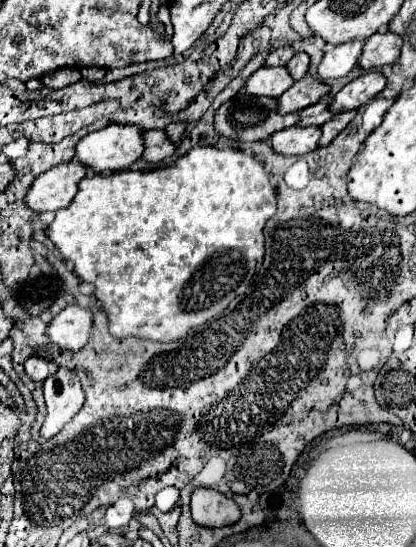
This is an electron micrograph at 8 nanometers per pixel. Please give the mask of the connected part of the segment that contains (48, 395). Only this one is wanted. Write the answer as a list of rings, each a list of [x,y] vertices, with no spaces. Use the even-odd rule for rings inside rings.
[[[63,367],[55,375],[47,377],[47,381],[43,381],[43,397],[47,415],[39,435],[43,439],[49,439],[57,435],[67,421],[73,419],[73,415],[83,407],[85,397],[79,377]]]

